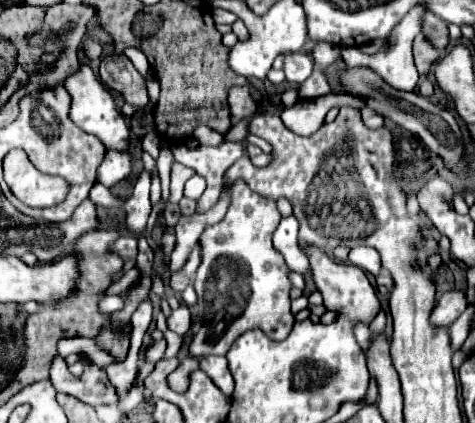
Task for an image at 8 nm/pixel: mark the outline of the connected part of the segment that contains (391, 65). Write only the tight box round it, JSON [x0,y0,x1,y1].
[341,7,424,91]

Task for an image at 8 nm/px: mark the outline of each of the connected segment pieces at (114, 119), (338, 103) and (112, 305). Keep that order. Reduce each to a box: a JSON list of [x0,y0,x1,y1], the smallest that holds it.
[[64,61,130,151],[280,92,365,135],[99,295,124,313]]

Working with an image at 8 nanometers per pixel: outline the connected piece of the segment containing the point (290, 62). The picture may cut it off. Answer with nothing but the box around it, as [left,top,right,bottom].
[282,41,312,85]

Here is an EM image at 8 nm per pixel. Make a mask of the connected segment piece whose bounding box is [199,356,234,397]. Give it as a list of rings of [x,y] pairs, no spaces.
[[[225,356],[202,357],[199,363],[200,369],[212,379],[214,385],[218,385],[218,389],[222,389],[222,393],[226,393],[226,397],[234,393],[234,379]]]

